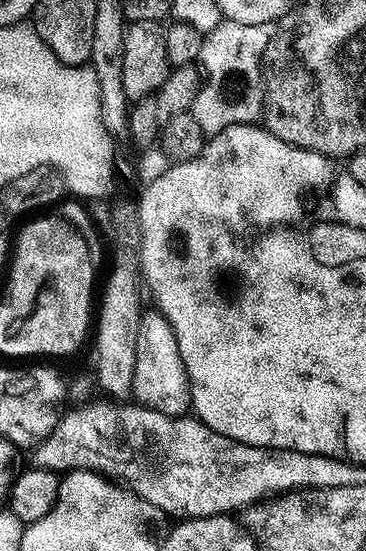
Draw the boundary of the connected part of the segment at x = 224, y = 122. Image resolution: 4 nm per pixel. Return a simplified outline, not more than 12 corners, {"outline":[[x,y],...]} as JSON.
{"outline":[[224,19],[205,36],[190,110],[204,134],[264,112],[273,23]]}

